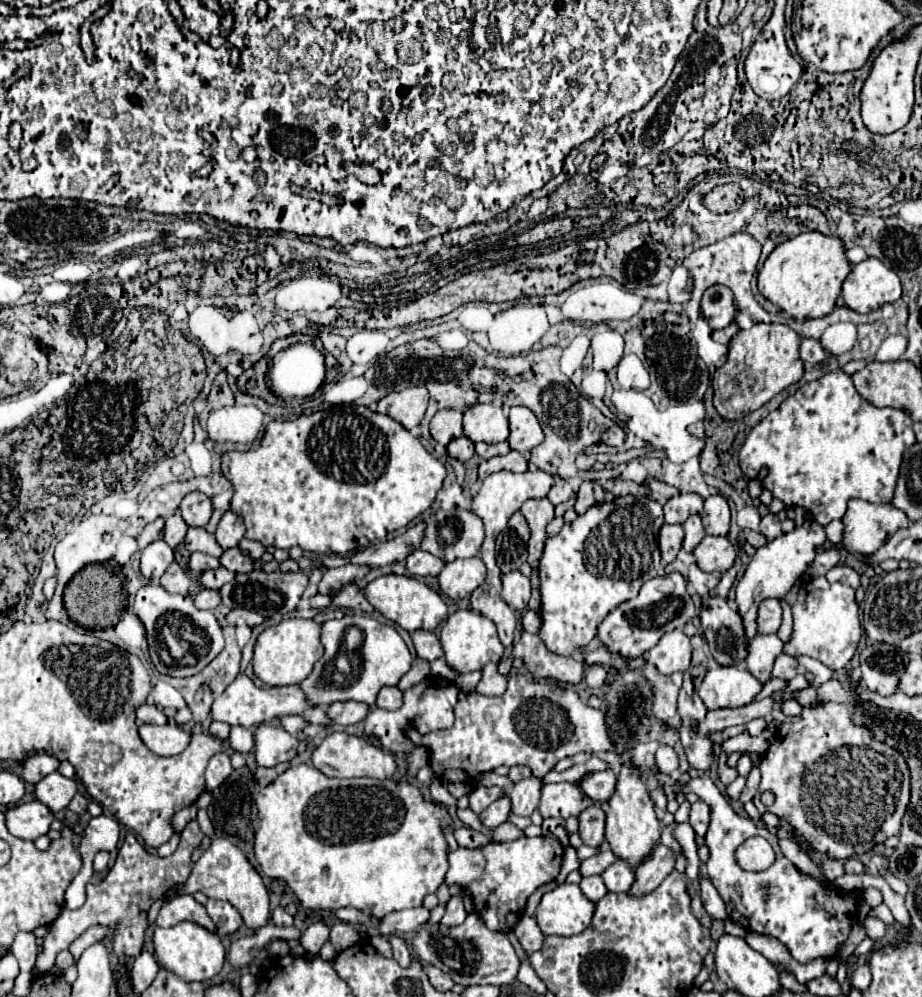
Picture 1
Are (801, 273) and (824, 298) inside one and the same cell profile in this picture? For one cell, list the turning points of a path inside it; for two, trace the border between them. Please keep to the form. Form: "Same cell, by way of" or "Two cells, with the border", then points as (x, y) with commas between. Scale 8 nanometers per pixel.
Same cell, by way of (818, 282)

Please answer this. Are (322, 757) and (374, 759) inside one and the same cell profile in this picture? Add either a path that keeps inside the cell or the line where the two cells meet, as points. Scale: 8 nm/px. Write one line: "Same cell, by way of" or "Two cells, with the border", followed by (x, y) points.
Same cell, by way of (348, 764)

